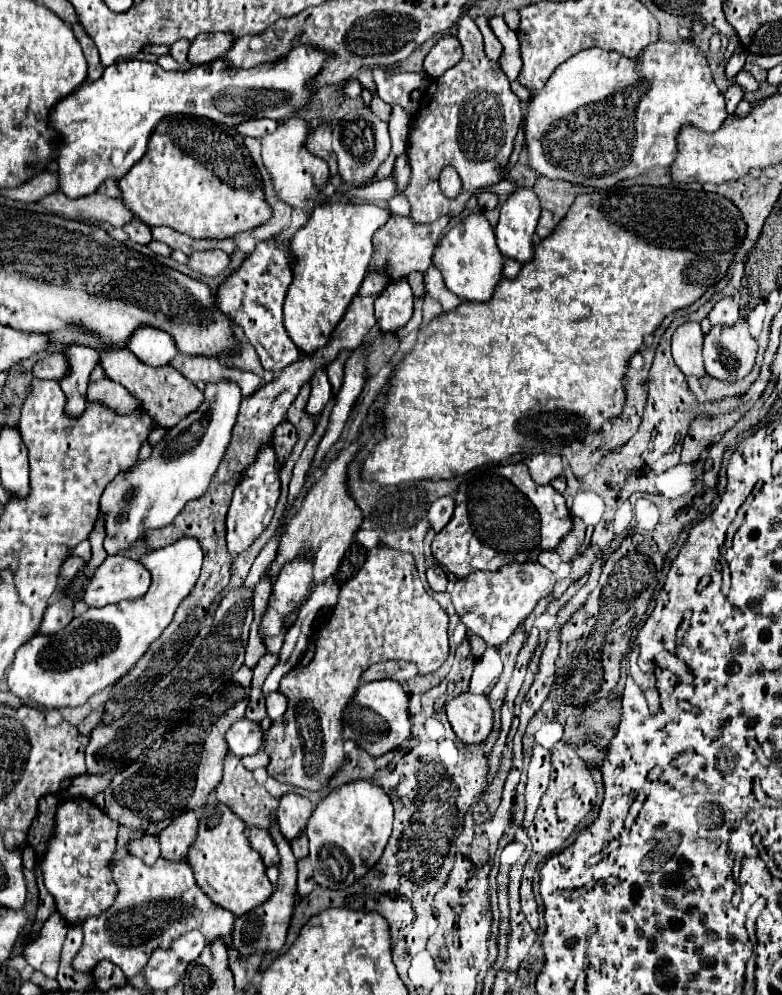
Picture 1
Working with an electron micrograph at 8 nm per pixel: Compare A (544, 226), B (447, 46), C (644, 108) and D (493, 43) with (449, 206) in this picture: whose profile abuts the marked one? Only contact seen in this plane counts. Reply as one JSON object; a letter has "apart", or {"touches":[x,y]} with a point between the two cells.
{"A":"apart","B":{"touches":[453,64]},"C":{"touches":[524,114]},"D":{"touches":[483,41]}}

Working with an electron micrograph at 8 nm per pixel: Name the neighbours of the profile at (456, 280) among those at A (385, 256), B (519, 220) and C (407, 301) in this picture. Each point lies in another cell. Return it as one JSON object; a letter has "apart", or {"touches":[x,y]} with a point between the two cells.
{"A":{"touches":[434,249]},"B":{"touches":[497,244]},"C":"apart"}

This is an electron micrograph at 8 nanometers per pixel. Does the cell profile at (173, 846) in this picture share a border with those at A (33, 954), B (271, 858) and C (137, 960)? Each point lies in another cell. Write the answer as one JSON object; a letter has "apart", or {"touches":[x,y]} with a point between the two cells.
{"A":"apart","B":"apart","C":{"touches":[172,861]}}

